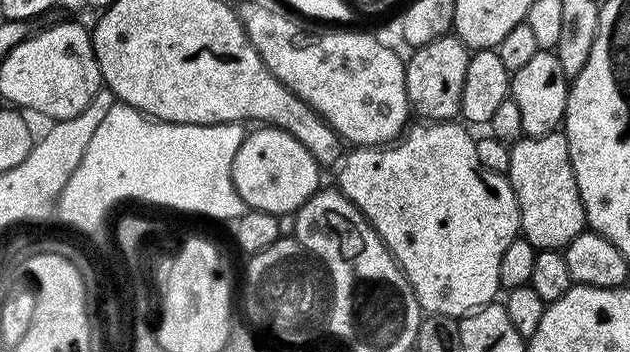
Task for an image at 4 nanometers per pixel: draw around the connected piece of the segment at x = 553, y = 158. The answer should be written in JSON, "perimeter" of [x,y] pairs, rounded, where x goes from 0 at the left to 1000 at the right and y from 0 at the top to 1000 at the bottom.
{"perimeter":[[[883,372],[857,389],[832,386],[811,412],[808,506],[824,580],[827,668],[851,713],[898,707],[917,662],[927,659],[925,568],[916,531],[898,386]]]}

